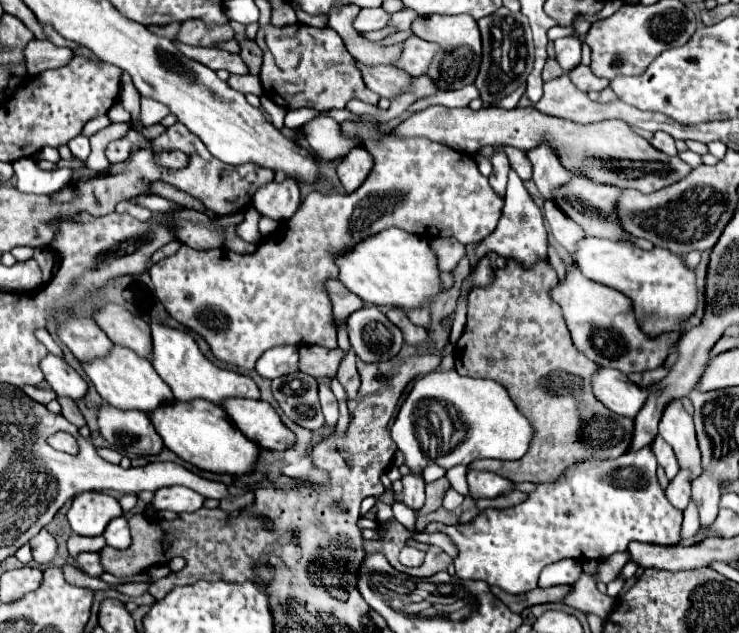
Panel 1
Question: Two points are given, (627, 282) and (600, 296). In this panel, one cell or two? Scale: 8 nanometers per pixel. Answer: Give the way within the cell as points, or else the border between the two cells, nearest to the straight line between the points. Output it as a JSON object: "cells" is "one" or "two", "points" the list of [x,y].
{"cells":"two","points":[[575,266],[591,281],[596,281],[611,287],[611,289],[621,291],[623,295],[631,299],[634,303],[638,322]]}

